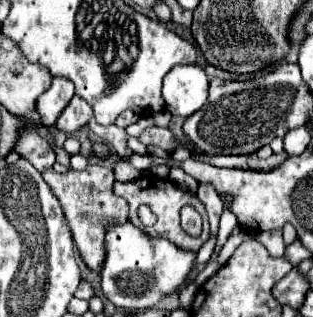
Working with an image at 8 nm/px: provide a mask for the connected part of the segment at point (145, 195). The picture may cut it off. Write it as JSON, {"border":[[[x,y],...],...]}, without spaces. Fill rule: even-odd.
{"border":[[[144,175],[144,177],[140,177],[140,179],[136,179],[136,181],[114,183],[114,193],[116,193],[118,197],[124,197],[124,199],[128,201],[128,205],[130,205],[130,213],[128,213],[130,223],[134,223],[138,229],[142,229],[144,233],[148,233],[148,235],[152,235],[152,237],[166,237],[166,239],[172,241],[178,249],[194,251],[194,253],[196,253],[196,251],[198,251],[198,249],[208,241],[208,237],[210,237],[210,231],[208,231],[208,217],[206,217],[206,209],[204,209],[202,201],[200,201],[196,195],[192,195],[192,193],[188,193],[188,191],[182,191],[182,189],[174,187],[170,181],[162,181],[162,179],[154,179],[152,175]],[[144,203],[150,205],[152,211],[154,211],[156,217],[158,217],[158,223],[156,223],[154,227],[144,227],[144,225],[140,223],[138,215],[136,215],[138,207],[144,205]],[[184,205],[192,205],[194,209],[198,209],[198,213],[200,213],[202,219],[204,219],[202,235],[196,237],[196,239],[190,237],[190,235],[180,227],[180,209],[182,209]]]}

